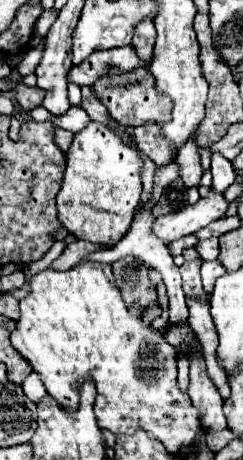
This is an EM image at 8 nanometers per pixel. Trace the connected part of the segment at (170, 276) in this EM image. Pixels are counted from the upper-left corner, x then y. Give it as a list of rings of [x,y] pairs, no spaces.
[[[142,153],[142,161],[144,161],[144,167],[142,167],[142,171],[140,171],[140,177],[142,177],[142,187],[144,187],[144,191],[142,191],[142,201],[140,201],[140,203],[138,203],[138,207],[136,207],[134,221],[132,221],[130,231],[124,235],[124,239],[122,239],[122,241],[120,241],[114,249],[100,249],[100,251],[94,251],[94,253],[90,253],[90,257],[88,257],[88,259],[84,259],[84,261],[112,263],[112,261],[118,261],[118,259],[122,259],[122,257],[126,257],[126,255],[132,255],[132,257],[142,259],[148,267],[158,269],[158,271],[162,273],[162,279],[164,279],[166,287],[168,287],[168,299],[170,299],[168,309],[170,309],[170,321],[172,321],[172,325],[180,325],[180,323],[187,323],[189,317],[185,294],[182,289],[182,277],[180,271],[178,271],[178,267],[176,267],[176,265],[174,265],[174,261],[172,261],[172,255],[170,255],[168,247],[166,247],[162,241],[158,241],[158,239],[156,239],[156,235],[154,235],[154,231],[152,231],[152,225],[154,225],[152,207],[150,207],[150,209],[148,209],[148,207],[144,207],[144,205],[148,205],[146,201],[148,201],[148,199],[150,199],[150,195],[152,195],[152,185],[154,185],[154,171],[156,171],[156,163],[154,163],[152,159],[148,159],[144,153]]]

